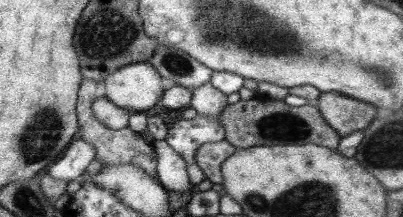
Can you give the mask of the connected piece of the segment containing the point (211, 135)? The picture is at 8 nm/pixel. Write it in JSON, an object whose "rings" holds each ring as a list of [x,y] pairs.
{"rings":[[[196,115],[191,120],[176,120],[167,130],[164,140],[184,162],[189,183],[195,187],[204,180],[204,173],[194,160],[196,149],[204,143],[215,143],[223,139],[224,129],[219,120]]]}

